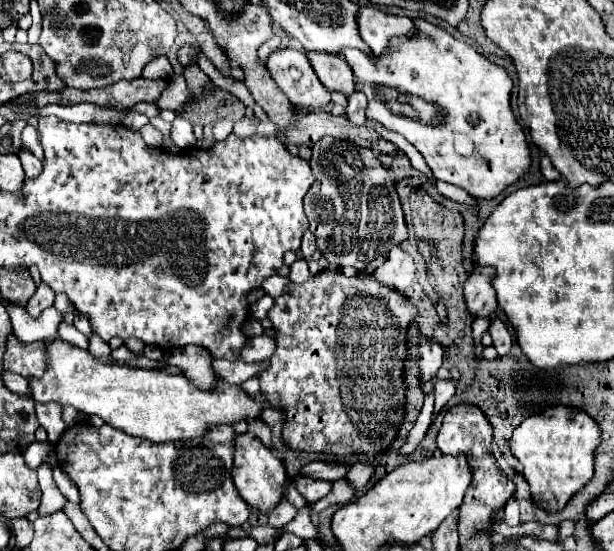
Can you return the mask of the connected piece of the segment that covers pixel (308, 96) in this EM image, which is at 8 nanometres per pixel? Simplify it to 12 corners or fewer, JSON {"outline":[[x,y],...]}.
{"outline":[[277,50],[267,70],[293,106],[323,108],[331,92],[303,50]]}

